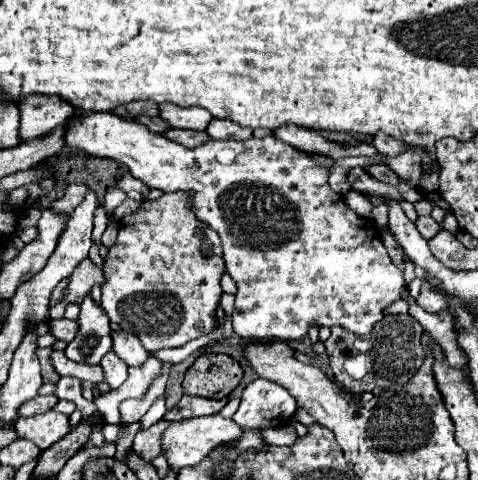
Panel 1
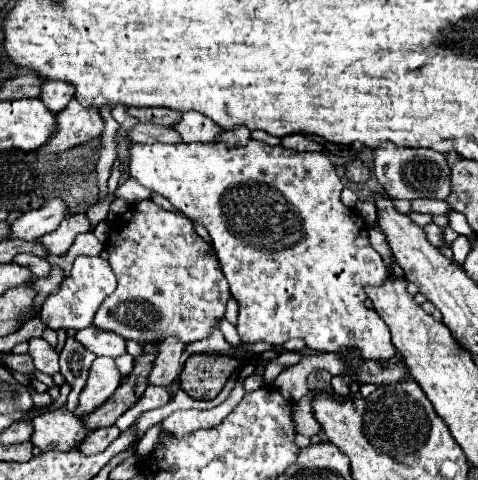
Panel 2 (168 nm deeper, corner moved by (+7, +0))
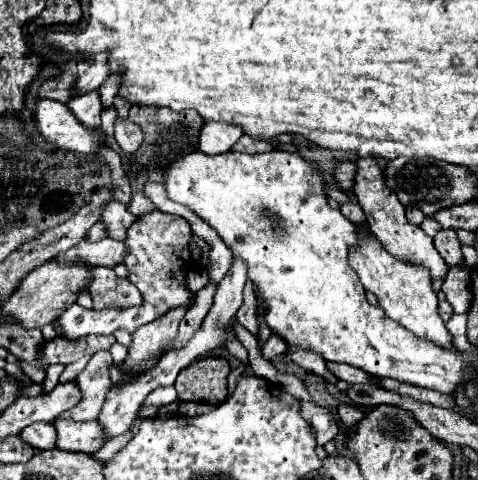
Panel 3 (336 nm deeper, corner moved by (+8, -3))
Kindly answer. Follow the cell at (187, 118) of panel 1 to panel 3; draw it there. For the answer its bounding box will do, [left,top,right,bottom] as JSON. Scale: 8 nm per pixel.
[200,121,244,155]

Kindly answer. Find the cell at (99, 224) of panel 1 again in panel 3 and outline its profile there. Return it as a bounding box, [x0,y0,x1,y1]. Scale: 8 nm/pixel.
[100,75,122,105]

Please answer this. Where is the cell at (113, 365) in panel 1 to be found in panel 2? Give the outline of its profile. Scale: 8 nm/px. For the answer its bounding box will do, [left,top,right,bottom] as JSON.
[75,358,121,416]

